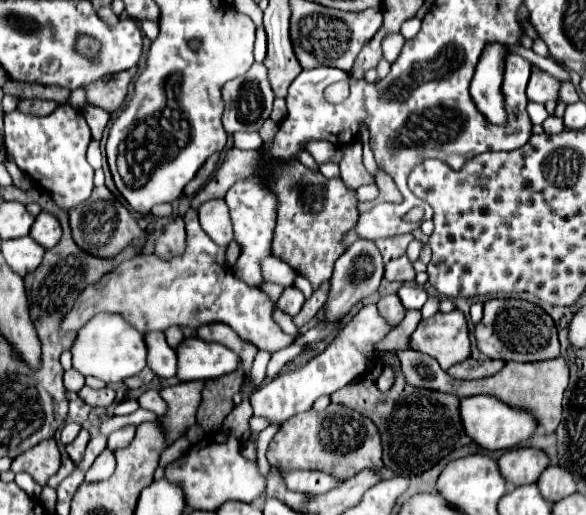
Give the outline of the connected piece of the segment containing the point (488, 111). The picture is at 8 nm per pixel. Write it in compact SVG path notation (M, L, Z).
M488 45L476 65L476 73L470 83L470 95L476 109L492 125L506 125L508 121L502 95L504 53L506 49L502 45Z

